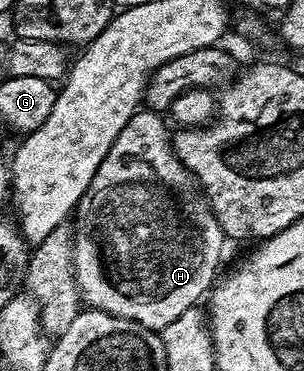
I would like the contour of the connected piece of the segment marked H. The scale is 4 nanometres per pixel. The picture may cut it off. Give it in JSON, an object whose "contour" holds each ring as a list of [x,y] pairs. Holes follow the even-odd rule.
{"contour":[[[149,108],[139,109],[137,114],[124,124],[124,132],[116,136],[108,156],[96,168],[96,176],[92,176],[92,184],[84,192],[84,196],[78,201],[76,213],[72,218],[72,229],[74,231],[74,280],[78,284],[78,293],[81,301],[91,310],[103,310],[112,316],[120,316],[124,320],[132,320],[144,324],[144,328],[161,332],[165,326],[172,324],[176,316],[184,316],[188,308],[198,306],[207,297],[208,291],[213,287],[219,277],[218,265],[222,262],[222,242],[224,235],[216,216],[210,210],[210,203],[205,194],[202,193],[195,177],[174,154],[172,141],[172,130],[166,127],[167,119],[161,113]],[[94,234],[102,234],[102,246]]]}

